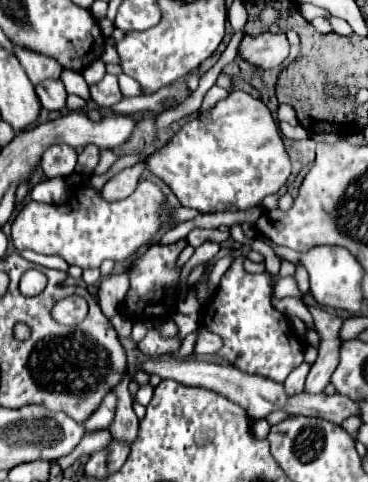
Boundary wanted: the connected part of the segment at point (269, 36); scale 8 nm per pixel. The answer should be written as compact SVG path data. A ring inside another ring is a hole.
M262 33L262 35L244 35L238 47L238 55L242 61L250 63L258 69L270 69L282 65L288 57L288 39L284 33Z

